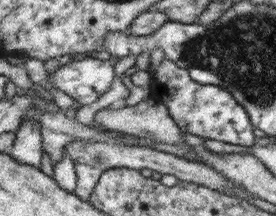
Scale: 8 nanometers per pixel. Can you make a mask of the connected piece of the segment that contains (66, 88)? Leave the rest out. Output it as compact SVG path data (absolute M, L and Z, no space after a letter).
M95 58L75 60L75 62L59 67L53 74L49 74L48 81L51 86L62 90L81 106L89 105L93 104L99 96L103 96L107 90L111 90L111 82L115 80L115 68L113 66L113 62L109 59L105 61Z

